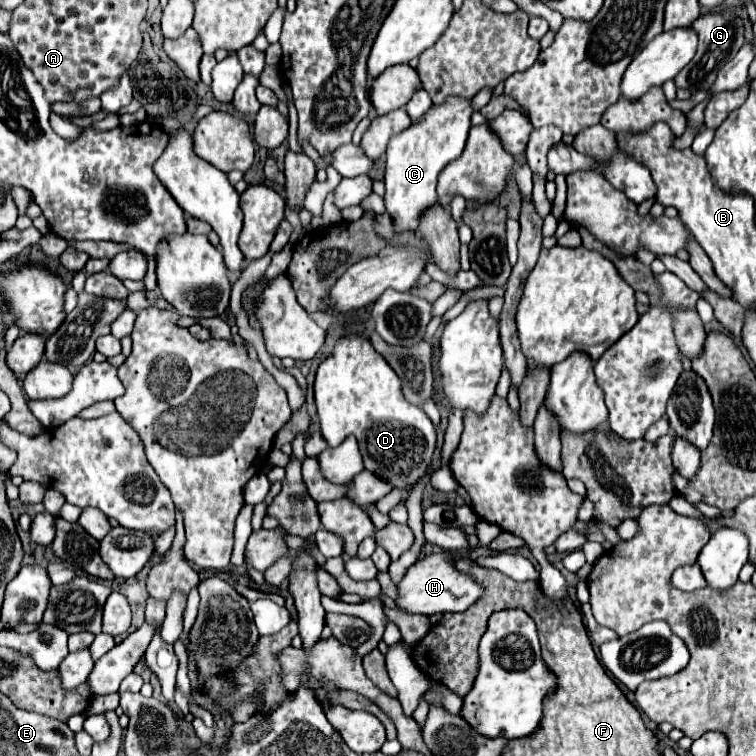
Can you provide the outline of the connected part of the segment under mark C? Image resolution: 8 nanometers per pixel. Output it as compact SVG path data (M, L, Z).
M447 97L445 105L429 109L419 123L413 123L403 133L393 135L387 145L387 169L385 169L385 207L395 221L397 231L417 231L419 215L437 203L437 177L445 165L455 161L465 147L471 127L473 105L465 97Z

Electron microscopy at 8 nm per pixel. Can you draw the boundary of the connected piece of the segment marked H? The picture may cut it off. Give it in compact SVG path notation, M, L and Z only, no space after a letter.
M445 553L429 555L415 565L411 565L403 579L397 585L399 597L395 599L395 605L401 607L407 613L421 613L421 615L435 615L435 613L453 613L453 611L465 611L471 607L481 595L483 587L473 581L471 575L461 573L455 569L455 559Z

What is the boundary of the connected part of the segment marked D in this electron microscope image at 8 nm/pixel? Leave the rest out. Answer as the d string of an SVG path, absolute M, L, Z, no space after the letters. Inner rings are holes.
M363 335L341 337L333 353L321 361L315 375L315 405L329 447L337 447L347 435L355 435L365 469L375 471L393 487L409 491L433 461L437 447L433 423L423 409L405 401L397 373Z

